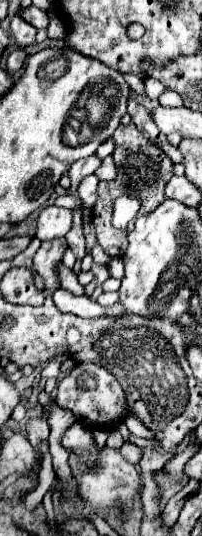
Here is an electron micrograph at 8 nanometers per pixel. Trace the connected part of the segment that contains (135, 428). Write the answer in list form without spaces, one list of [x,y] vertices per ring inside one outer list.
[[[128,417],[124,420],[125,425],[130,433],[141,438],[153,439],[156,433],[153,430],[146,428],[138,418]]]

